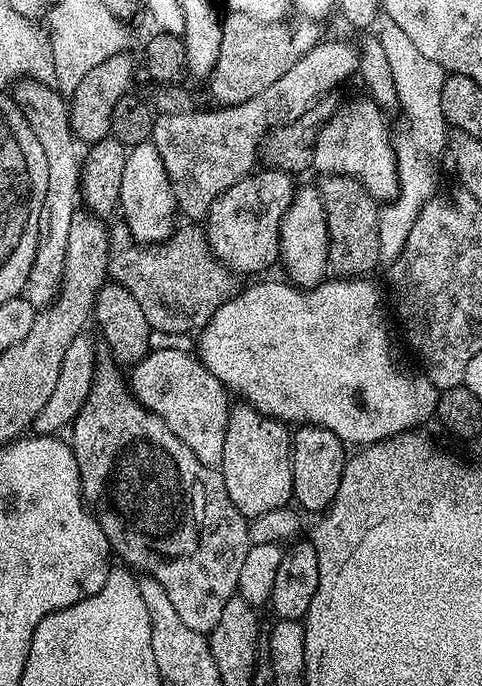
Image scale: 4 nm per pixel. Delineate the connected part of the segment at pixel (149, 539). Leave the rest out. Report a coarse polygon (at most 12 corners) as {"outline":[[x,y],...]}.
{"outline":[[111,358],[70,425],[109,549],[207,634],[249,521]]}

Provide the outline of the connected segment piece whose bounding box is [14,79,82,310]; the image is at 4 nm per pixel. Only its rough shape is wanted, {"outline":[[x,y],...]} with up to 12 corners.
{"outline":[[51,83],[14,99],[46,150],[46,198],[23,299],[47,308],[81,207],[82,144]]}

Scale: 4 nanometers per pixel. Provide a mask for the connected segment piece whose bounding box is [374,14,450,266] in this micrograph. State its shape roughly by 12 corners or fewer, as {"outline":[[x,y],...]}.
{"outline":[[380,15],[404,133],[394,140],[400,193],[381,207],[380,262],[391,266],[437,195],[450,144],[444,68]]}

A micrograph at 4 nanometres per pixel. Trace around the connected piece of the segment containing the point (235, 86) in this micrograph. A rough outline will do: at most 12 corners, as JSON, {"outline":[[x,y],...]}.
{"outline":[[222,20],[206,80],[220,106],[257,97],[322,40],[319,23]]}

